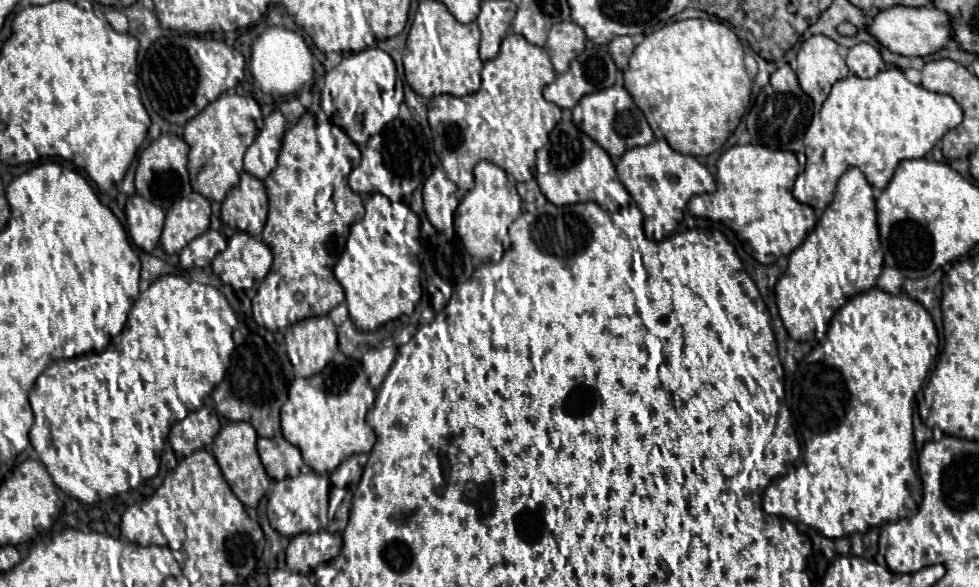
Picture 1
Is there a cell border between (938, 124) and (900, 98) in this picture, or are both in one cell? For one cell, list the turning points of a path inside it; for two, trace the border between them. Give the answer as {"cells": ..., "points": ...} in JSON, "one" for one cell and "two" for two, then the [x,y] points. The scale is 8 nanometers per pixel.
{"cells":"one","points":[[917,109]]}

